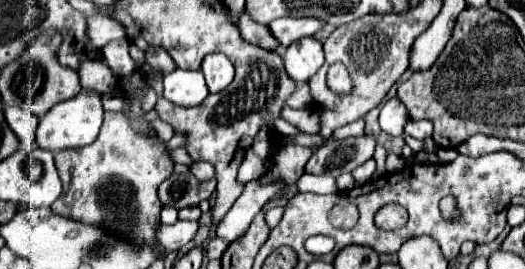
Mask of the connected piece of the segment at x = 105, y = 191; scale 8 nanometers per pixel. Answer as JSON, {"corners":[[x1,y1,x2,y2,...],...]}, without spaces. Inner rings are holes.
{"corners":[[134,71,128,75,128,83,120,83,118,89,128,93,130,111,128,113,104,113,104,125,94,143,82,149,64,149,56,153,54,161,64,185,64,193,72,191,66,203,62,197,52,205,56,215,82,221,86,225,98,225,104,231,114,229,114,233,134,233,134,241,154,241,154,233,160,225,162,203,158,201,158,185,172,175,174,161,170,147,160,137,146,137,132,129,132,121,144,119,142,111,142,91,148,87,144,75]]}

